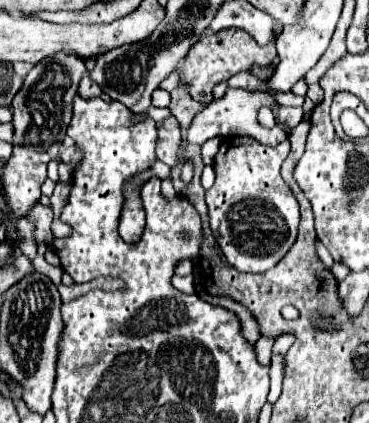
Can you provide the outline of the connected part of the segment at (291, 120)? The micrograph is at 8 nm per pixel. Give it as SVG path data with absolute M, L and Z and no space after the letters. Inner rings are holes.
M280 107L278 119L288 127L296 127L302 119L302 107Z

